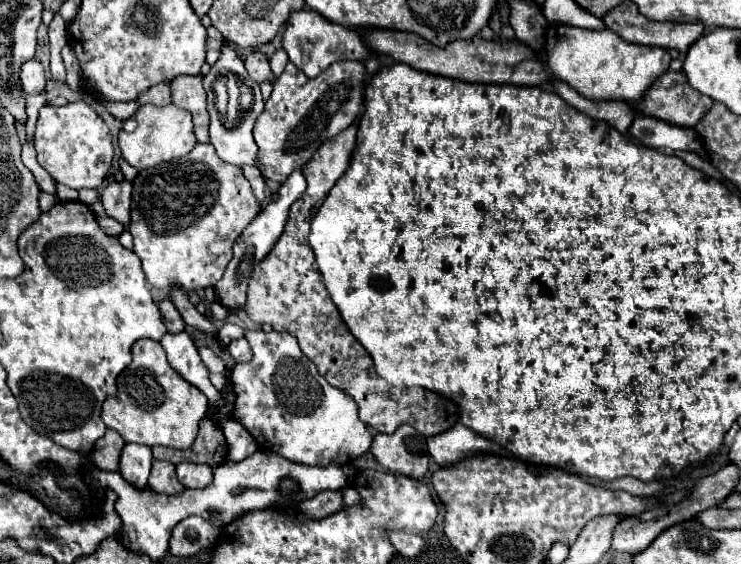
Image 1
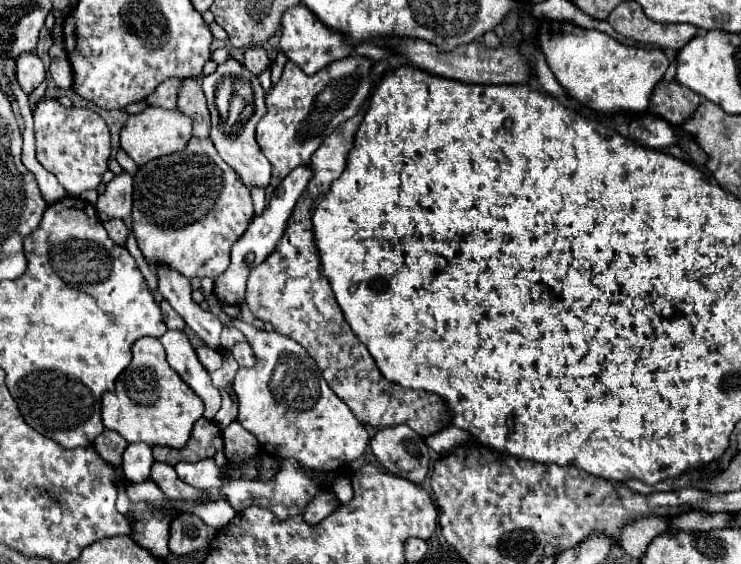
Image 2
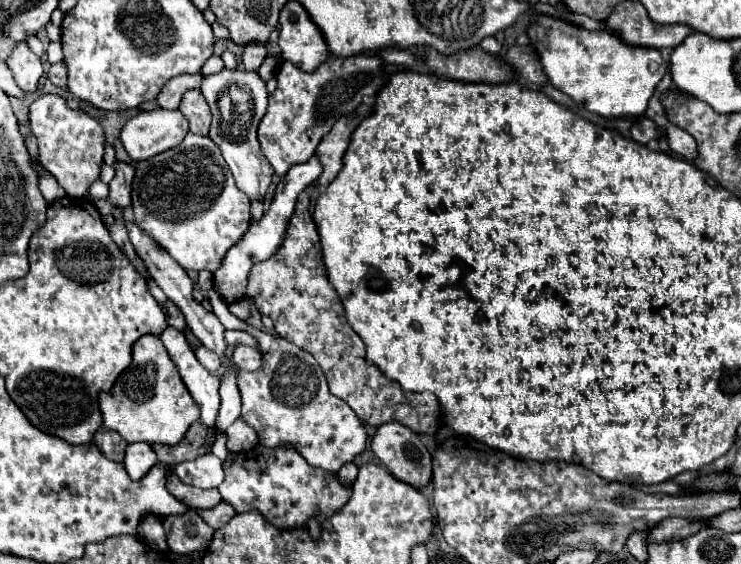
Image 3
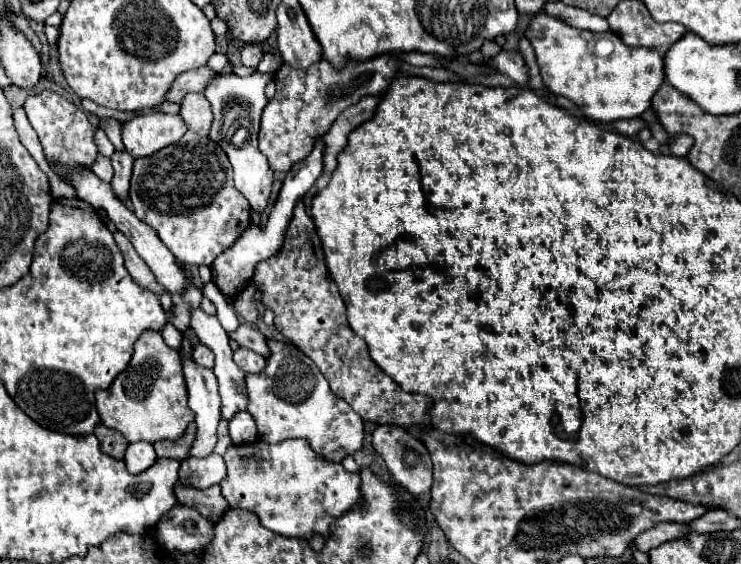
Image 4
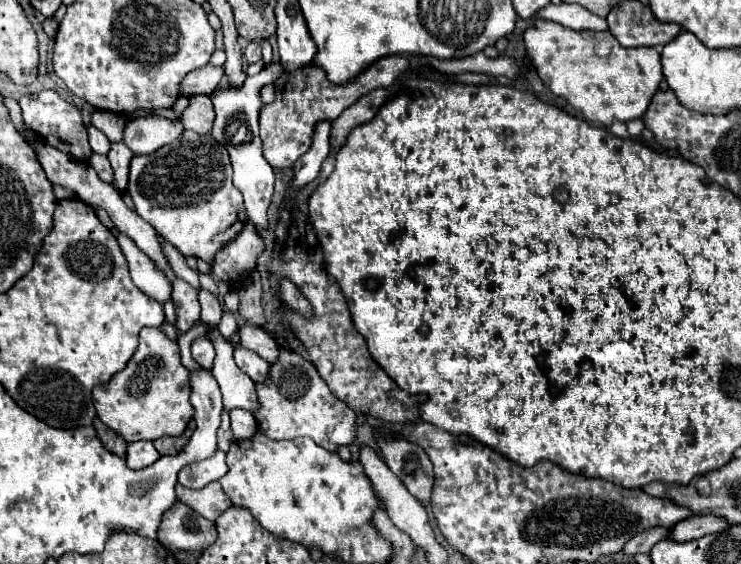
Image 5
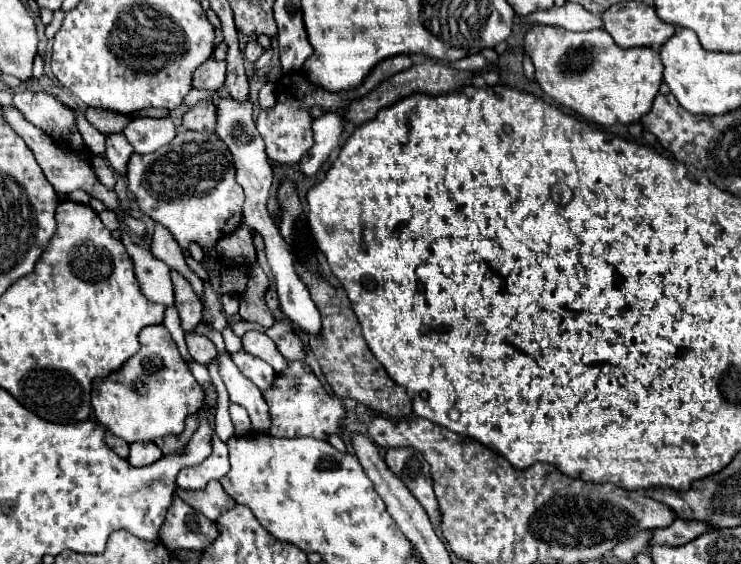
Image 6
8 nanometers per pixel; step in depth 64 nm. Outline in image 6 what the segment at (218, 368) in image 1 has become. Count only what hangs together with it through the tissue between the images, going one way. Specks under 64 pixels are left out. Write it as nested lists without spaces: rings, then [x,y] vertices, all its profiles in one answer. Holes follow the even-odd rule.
[[[186,334],[186,344],[188,344],[188,352],[190,352],[192,360],[198,364],[204,364],[204,366],[208,366],[218,354],[216,346],[206,336]]]

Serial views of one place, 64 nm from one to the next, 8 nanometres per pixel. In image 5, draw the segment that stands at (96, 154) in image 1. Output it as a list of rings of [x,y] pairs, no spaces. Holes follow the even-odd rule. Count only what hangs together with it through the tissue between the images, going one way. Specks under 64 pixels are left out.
[[[42,90],[38,94],[26,94],[20,98],[20,108],[22,108],[22,116],[24,122],[50,146],[58,148],[60,152],[70,154],[72,158],[86,162],[92,156],[92,148],[88,144],[88,132],[86,132],[86,124],[82,120],[82,112],[80,108],[76,108],[74,104],[66,102],[62,96],[58,96],[58,92],[54,90]]]

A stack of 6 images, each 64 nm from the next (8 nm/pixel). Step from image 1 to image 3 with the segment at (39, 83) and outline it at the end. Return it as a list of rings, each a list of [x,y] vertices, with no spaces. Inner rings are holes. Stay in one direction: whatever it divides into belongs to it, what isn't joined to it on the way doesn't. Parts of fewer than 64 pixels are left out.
[[[18,44],[18,48],[14,48],[14,52],[10,54],[10,60],[6,64],[8,64],[12,76],[16,78],[16,84],[24,92],[36,92],[38,80],[44,74],[44,66],[42,66],[40,58],[28,48],[28,44]]]

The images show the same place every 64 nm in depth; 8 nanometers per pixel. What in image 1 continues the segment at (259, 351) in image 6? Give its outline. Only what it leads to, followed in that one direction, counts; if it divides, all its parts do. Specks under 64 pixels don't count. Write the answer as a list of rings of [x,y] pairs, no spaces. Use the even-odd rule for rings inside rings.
[[[224,324],[220,330],[218,330],[218,340],[222,344],[230,344],[230,340],[236,340],[238,336],[244,336],[244,330],[236,324]]]

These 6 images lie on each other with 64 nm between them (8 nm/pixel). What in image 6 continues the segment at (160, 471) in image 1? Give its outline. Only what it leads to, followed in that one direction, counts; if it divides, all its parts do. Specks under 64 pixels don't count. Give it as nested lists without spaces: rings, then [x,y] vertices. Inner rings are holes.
[[[210,482],[202,490],[178,488],[176,494],[182,496],[186,504],[190,504],[194,510],[204,514],[208,520],[216,520],[222,512],[228,512],[234,506],[234,500],[230,500],[230,496],[224,492],[220,482]]]

